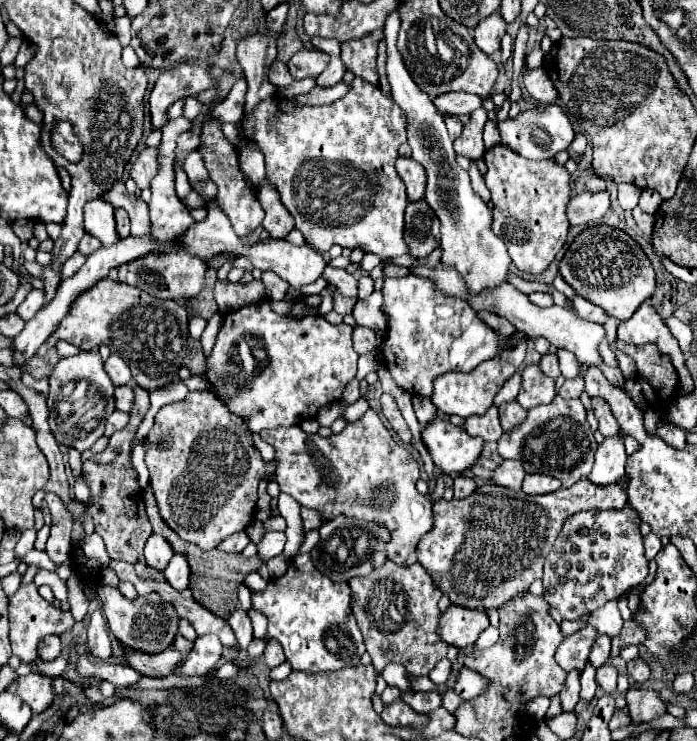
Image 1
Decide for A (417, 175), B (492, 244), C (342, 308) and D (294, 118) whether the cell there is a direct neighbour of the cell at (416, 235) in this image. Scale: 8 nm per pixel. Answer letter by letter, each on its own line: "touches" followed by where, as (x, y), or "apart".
A: touches (415, 200)
B: touches (435, 217)
C: apart
D: touches (403, 230)

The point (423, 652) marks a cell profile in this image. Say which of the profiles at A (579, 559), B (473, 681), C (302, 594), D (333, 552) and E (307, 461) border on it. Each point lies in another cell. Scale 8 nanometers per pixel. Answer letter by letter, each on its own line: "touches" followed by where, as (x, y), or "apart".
A: apart
B: apart
C: touches (355, 618)
D: touches (368, 574)
E: touches (396, 562)

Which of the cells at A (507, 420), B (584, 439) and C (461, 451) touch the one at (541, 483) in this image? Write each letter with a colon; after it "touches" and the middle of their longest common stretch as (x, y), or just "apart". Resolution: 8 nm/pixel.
A: apart
B: touches (547, 474)
C: apart

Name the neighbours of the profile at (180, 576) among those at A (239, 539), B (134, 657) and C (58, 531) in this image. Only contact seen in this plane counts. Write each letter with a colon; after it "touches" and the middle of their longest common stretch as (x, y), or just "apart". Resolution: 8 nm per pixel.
A: apart
B: apart
C: apart

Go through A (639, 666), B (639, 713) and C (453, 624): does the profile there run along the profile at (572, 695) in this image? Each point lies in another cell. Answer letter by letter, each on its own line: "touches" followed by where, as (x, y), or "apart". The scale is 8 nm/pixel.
A: apart
B: apart
C: apart

